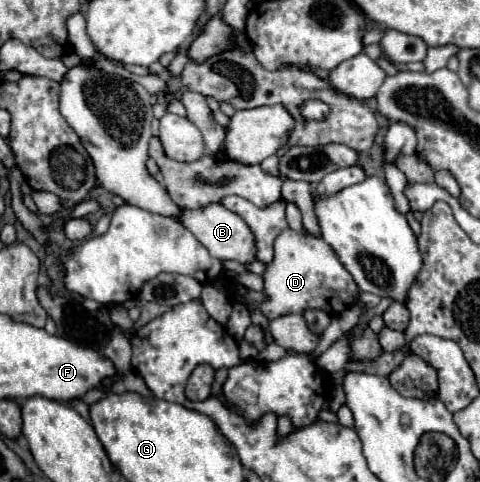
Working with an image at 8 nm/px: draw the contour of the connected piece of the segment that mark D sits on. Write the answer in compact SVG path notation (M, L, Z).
M285 229L275 239L275 259L263 273L267 301L259 305L261 313L271 321L289 313L303 313L307 309L323 309L329 315L339 315L351 307L357 295L357 283L349 271L339 263L335 251L321 239L309 233L295 233Z

